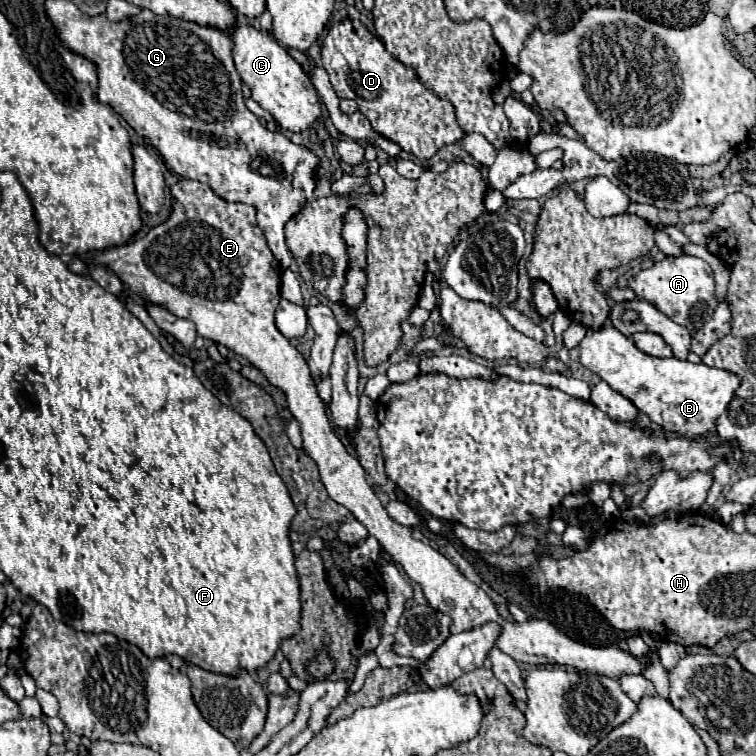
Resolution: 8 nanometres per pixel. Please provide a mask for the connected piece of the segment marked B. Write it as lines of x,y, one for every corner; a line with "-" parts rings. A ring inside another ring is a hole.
601,328
591,330
579,344
581,348
581,364
589,368
591,372
599,374
613,390
623,394
627,400
631,400
639,412
647,414
655,424
659,424
665,432
679,432
681,436
695,436
695,434
711,434
715,432
719,416
727,410
729,402
737,398
737,388
741,384
739,376
727,370
711,368
703,362
693,364
679,358
655,358
645,352
641,352
629,338
625,338
615,328

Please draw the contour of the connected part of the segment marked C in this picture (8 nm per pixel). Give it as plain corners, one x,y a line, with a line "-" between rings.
237,26
231,34
233,60
241,80
251,88
251,98
267,110
283,130
301,132
309,128
321,114
319,96
303,68
279,46
269,34
253,26

